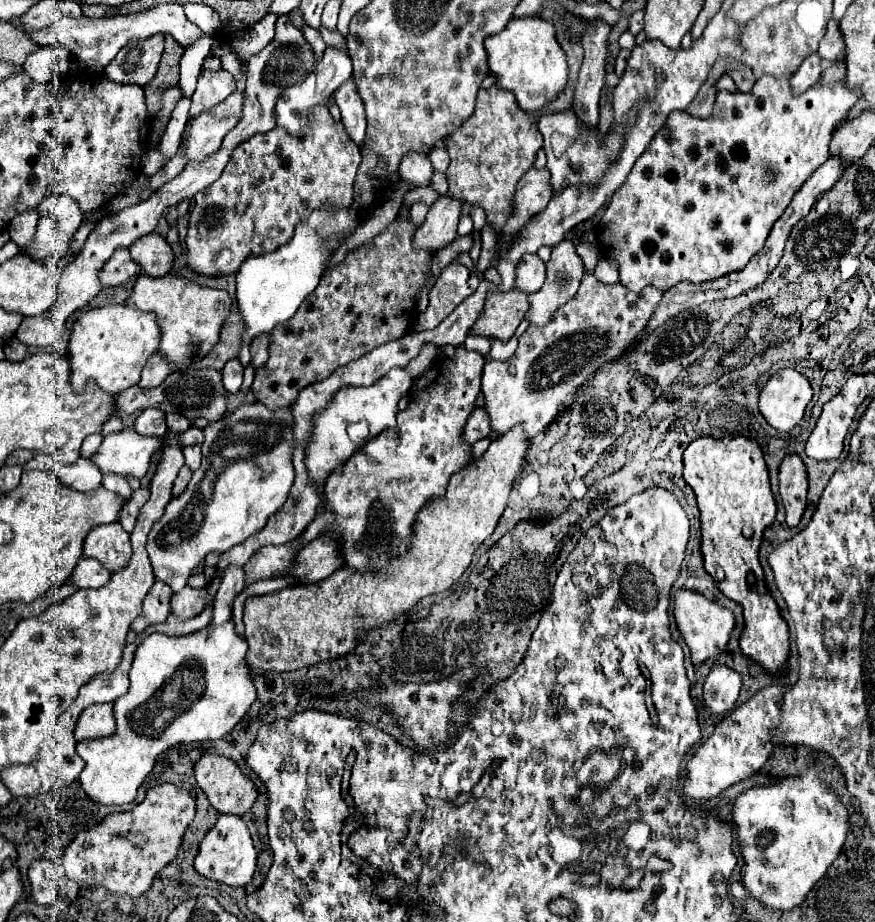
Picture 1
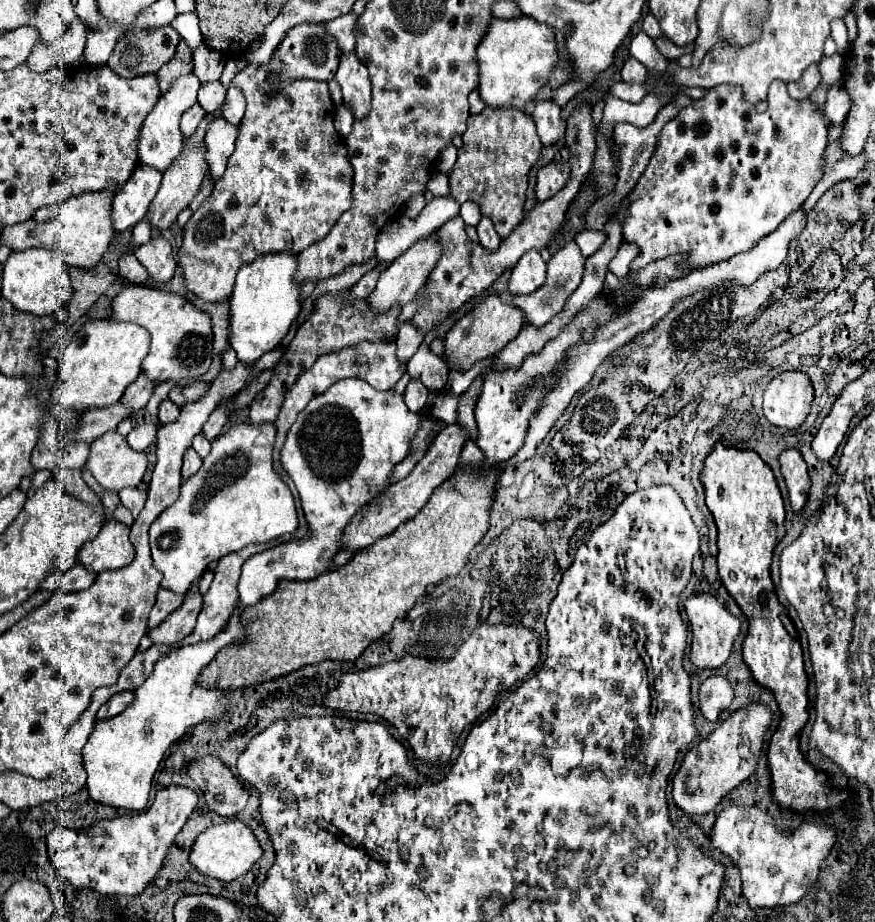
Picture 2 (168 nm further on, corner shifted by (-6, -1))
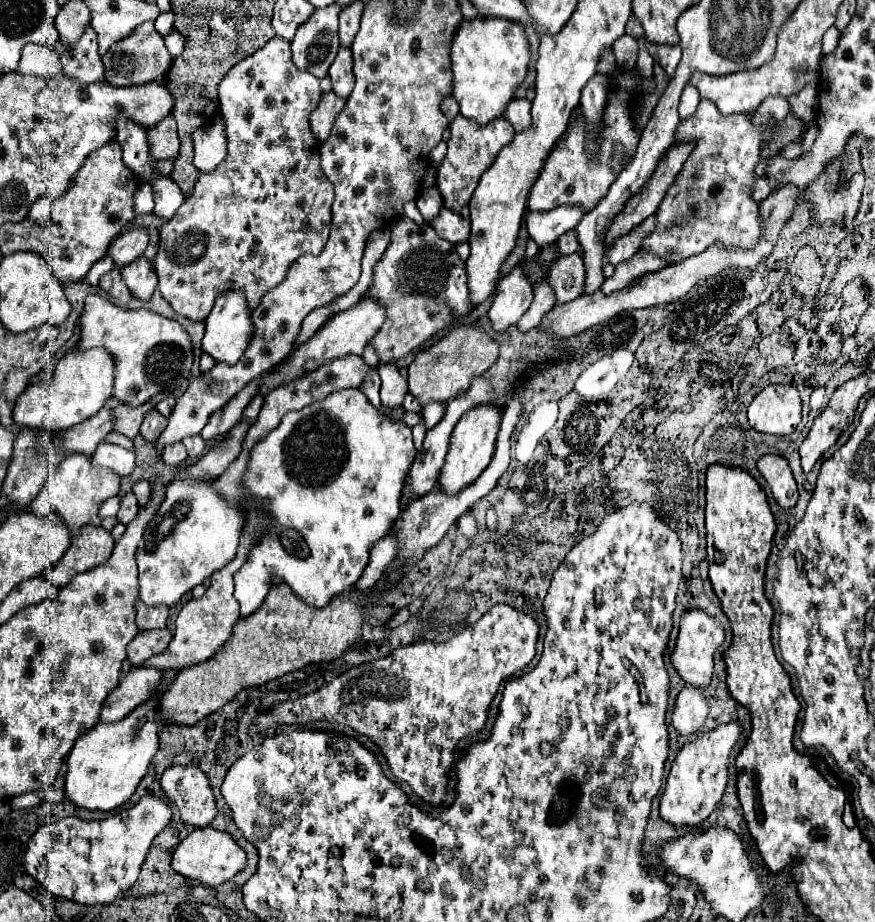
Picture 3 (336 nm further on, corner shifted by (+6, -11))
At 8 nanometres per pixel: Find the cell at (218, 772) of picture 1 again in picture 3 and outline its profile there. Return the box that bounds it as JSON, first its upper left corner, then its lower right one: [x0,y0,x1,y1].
[161,767,217,827]

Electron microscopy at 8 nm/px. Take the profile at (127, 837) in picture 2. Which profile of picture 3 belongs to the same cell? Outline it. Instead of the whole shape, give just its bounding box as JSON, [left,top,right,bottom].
[25,795,169,905]

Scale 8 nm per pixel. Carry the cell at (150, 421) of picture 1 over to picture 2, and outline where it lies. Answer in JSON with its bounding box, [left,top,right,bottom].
[125,423,159,451]

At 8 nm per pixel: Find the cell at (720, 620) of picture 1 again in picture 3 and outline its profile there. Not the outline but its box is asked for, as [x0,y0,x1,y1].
[671,609,725,689]

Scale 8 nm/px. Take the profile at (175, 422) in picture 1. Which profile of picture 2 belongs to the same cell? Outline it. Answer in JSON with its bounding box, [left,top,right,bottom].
[159,399,179,425]

